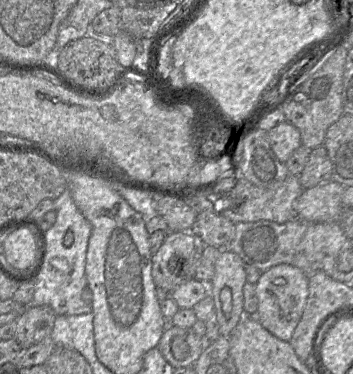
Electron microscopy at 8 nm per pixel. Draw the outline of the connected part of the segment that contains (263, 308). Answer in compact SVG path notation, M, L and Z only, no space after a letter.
M278 264L261 272L255 284L255 293L258 299L255 318L270 334L282 341L289 341L308 297L308 277L297 267Z

